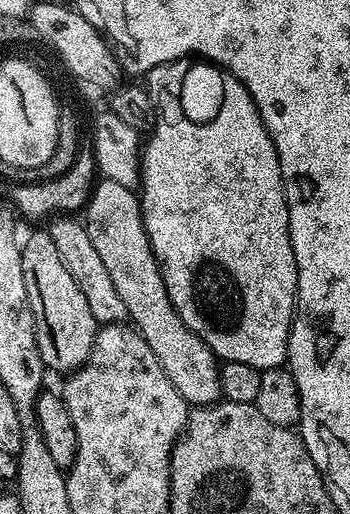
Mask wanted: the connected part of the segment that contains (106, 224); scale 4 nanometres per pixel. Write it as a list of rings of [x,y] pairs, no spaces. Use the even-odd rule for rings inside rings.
[[[100,180],[91,190],[91,200],[85,210],[85,224],[93,248],[105,262],[109,279],[113,279],[113,287],[117,287],[117,295],[121,295],[121,303],[125,303],[130,324],[143,336],[145,343],[149,343],[153,355],[157,355],[157,363],[161,363],[165,375],[169,375],[169,383],[181,391],[188,406],[216,404],[223,395],[219,378],[220,362],[215,352],[196,333],[189,331],[189,327],[185,327],[171,305],[159,264],[151,250],[149,235],[145,231],[143,206],[136,190],[121,187],[121,183]]]

